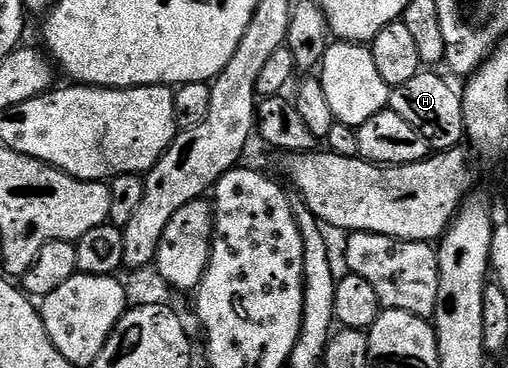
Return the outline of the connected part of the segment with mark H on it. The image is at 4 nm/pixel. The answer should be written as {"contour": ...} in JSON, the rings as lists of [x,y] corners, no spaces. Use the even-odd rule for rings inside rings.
{"contour":[[[426,70],[389,93],[389,109],[398,112],[433,151],[455,149],[464,138],[463,103],[459,93],[436,72]]]}

